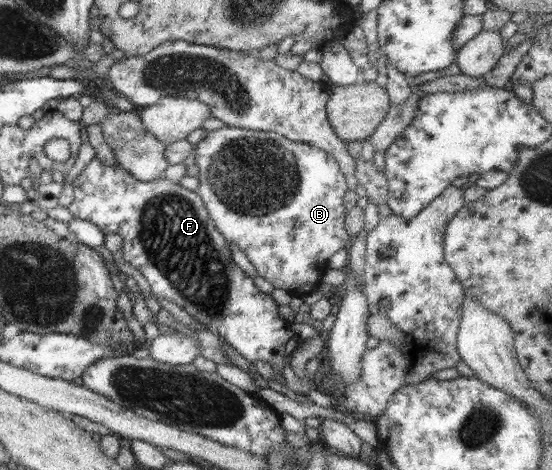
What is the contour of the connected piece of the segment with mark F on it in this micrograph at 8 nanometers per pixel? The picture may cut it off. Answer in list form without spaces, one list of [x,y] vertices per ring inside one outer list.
[[[98,158],[92,159],[82,173],[72,181],[74,201],[67,207],[74,218],[90,221],[102,233],[114,233],[123,239],[120,254],[124,261],[140,270],[150,285],[150,291],[157,300],[167,299],[185,309],[191,317],[204,324],[212,333],[225,339],[245,357],[252,361],[265,361],[276,372],[282,372],[300,341],[292,331],[290,323],[280,316],[279,305],[262,293],[253,279],[231,258],[229,241],[218,232],[203,200],[194,192],[172,183],[166,178],[152,182],[140,182],[132,173],[124,170],[120,163],[108,166]]]

